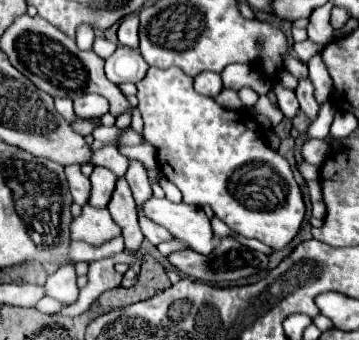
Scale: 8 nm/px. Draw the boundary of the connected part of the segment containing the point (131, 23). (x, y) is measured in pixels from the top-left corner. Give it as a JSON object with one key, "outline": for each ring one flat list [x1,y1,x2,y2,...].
{"outline":[[126,16,118,28,118,42,126,48,138,48,138,16]]}

